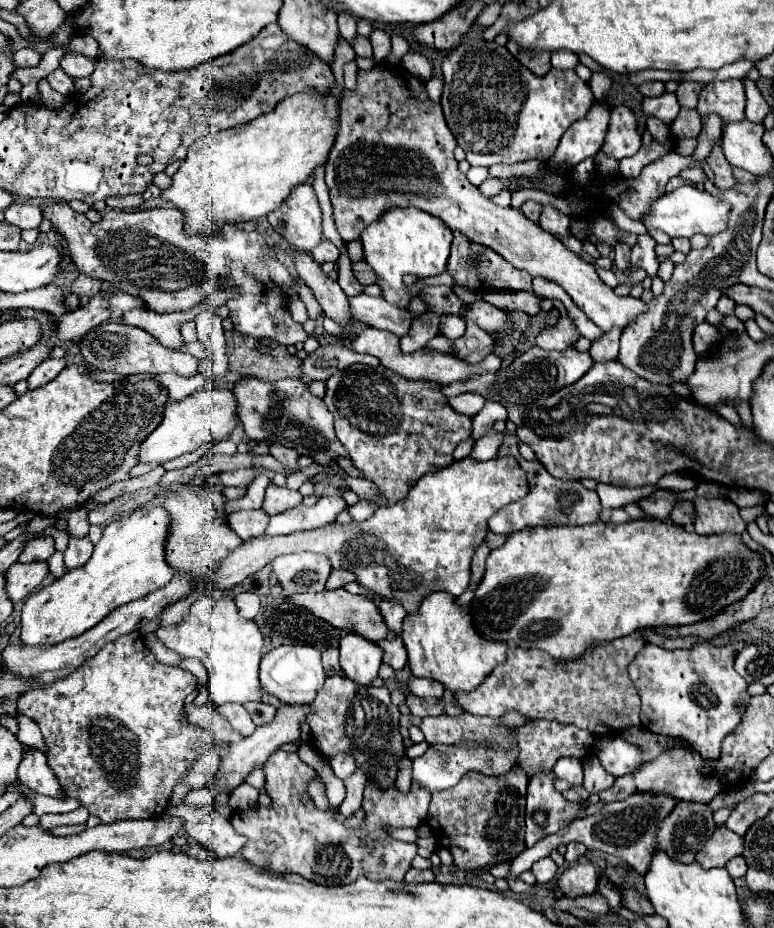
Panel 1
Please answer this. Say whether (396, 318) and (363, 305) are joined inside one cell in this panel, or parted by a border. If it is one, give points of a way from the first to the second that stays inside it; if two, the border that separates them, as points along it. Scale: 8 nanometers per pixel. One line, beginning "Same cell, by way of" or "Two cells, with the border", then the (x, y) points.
Same cell, by way of (384, 309)

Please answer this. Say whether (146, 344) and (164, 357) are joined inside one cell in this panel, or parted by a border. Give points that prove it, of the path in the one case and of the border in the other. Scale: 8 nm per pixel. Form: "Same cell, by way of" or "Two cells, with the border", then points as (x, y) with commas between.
Same cell, by way of (153, 348)

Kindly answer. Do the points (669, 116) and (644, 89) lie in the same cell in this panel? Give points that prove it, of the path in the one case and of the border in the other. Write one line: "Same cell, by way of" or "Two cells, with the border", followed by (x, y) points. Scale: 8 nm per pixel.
Two cells, with the border (643, 98), (656, 98), (657, 96), (661, 96), (661, 94), (664, 94), (666, 92)

